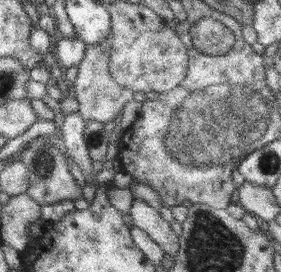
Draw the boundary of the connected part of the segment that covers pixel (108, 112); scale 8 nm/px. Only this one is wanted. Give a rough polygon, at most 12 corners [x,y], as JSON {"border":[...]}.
{"border":[[109,36],[87,44],[71,86],[85,121],[115,120],[134,92],[112,79]]}

